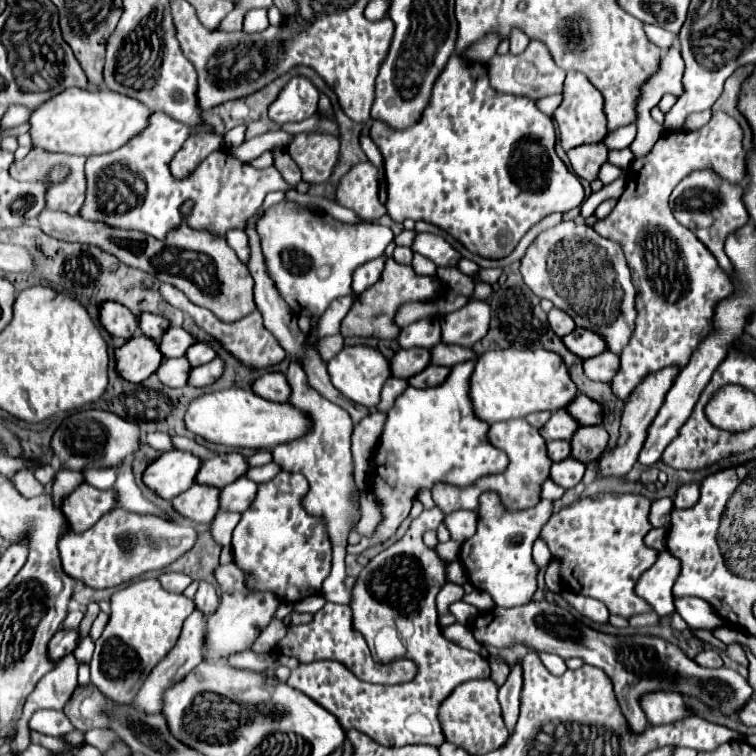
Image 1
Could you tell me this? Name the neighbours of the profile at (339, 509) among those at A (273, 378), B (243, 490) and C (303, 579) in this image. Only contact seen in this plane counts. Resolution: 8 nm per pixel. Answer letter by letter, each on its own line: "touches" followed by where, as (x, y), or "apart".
A: touches (290, 386)
B: apart
C: touches (315, 518)

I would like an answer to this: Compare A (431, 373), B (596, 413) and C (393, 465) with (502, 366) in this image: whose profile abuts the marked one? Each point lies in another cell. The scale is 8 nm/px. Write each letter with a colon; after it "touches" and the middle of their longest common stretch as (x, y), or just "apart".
A: apart
B: touches (571, 401)
C: touches (471, 399)

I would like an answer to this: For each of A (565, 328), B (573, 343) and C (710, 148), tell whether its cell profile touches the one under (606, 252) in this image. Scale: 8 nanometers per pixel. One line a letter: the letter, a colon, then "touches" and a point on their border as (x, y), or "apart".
A: touches (570, 317)
B: touches (597, 332)
C: touches (613, 240)

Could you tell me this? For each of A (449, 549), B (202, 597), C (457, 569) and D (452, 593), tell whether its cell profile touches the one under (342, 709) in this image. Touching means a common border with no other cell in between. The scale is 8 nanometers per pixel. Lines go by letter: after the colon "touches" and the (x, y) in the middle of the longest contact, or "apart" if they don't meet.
A: touches (438, 556)
B: apart
C: touches (445, 572)
D: touches (435, 599)

